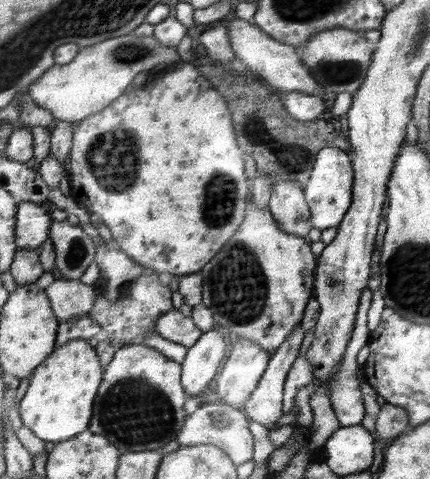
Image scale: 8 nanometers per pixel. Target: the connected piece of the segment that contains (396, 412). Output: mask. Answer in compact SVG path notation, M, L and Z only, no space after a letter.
M386 402L380 406L373 436L377 436L377 444L383 444L402 434L407 425L409 425L409 414L405 412L405 408Z

